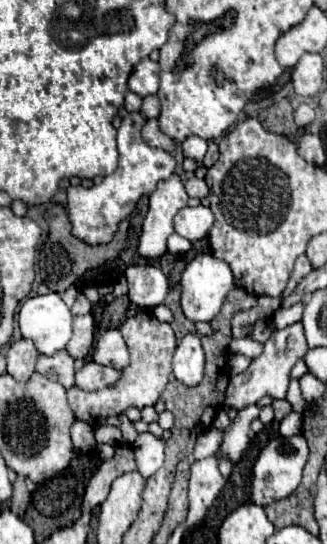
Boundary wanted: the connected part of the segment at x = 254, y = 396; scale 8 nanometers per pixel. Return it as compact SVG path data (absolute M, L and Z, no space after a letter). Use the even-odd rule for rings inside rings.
M295 322L283 330L271 332L271 338L263 346L263 354L253 358L249 368L229 380L227 392L225 392L225 406L231 406L235 410L241 410L249 404L256 404L262 397L269 395L273 399L283 400L289 386L289 372L295 366L299 358L303 358L307 352L305 334L301 328L301 322Z

